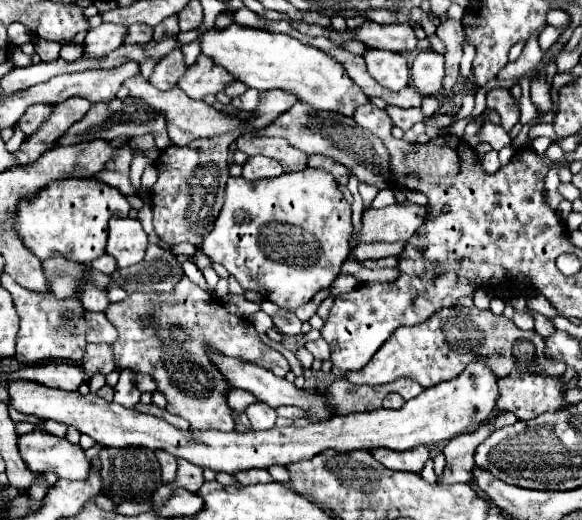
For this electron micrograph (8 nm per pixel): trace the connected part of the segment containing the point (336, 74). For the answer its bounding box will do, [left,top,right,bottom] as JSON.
[198,25,368,117]

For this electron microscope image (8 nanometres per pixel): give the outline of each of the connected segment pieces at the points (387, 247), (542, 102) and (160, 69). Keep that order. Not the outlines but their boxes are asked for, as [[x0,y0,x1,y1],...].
[[348,242,406,262],[530,77,552,113],[150,49,186,91]]

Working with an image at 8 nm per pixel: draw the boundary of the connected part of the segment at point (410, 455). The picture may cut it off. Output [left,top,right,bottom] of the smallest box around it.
[370,447,430,473]

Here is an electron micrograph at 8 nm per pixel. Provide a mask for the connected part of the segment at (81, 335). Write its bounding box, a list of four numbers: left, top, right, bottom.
[2,273,88,365]

